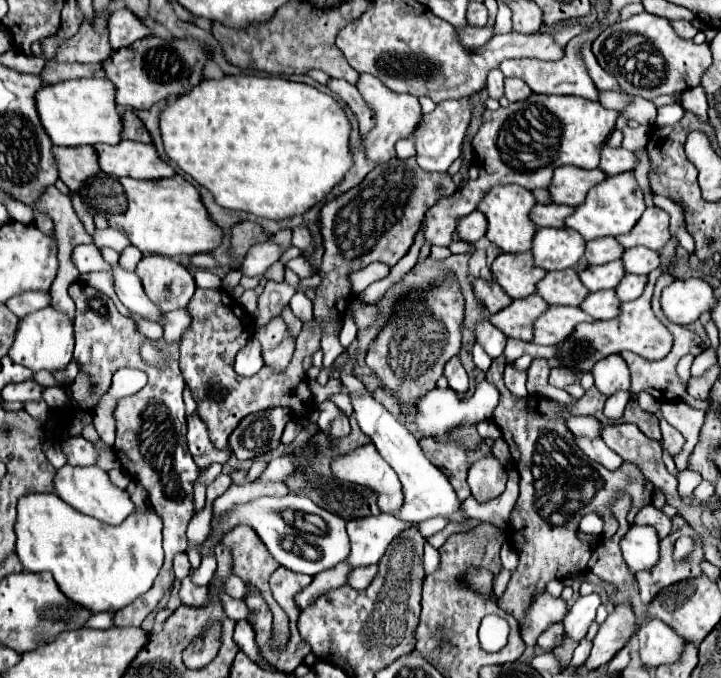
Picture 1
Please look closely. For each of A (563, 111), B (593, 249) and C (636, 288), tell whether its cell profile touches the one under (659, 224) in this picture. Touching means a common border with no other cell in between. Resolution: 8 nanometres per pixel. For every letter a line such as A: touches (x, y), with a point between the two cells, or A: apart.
A: apart
B: touches (619, 243)
C: apart

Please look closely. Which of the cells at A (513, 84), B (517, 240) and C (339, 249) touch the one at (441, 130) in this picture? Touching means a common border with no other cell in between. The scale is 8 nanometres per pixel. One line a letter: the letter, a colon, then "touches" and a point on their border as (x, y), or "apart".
A: apart
B: apart
C: touches (426, 169)

